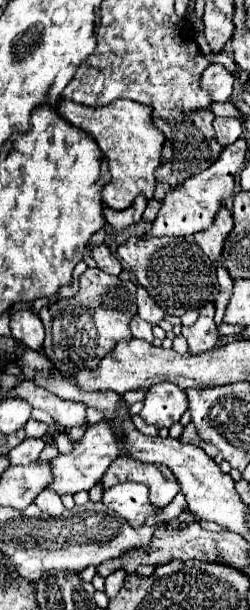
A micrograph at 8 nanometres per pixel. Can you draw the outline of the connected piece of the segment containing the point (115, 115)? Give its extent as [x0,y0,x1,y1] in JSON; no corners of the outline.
[58,100,164,210]

